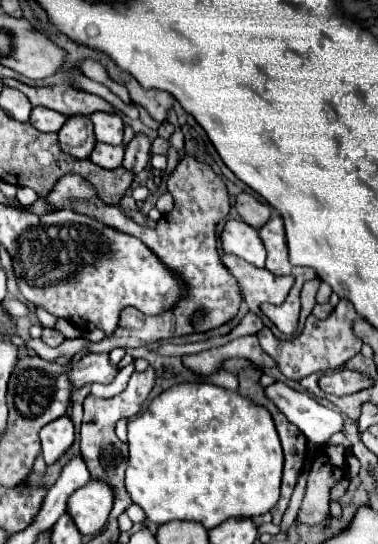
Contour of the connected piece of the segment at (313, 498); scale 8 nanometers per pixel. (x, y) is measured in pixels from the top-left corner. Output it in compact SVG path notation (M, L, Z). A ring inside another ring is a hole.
M325 450L319 452L317 460L313 462L309 470L309 480L307 480L307 494L303 500L303 506L297 514L297 522L315 526L321 524L327 516L327 504L329 504L329 492L331 488L345 478L345 466L337 468L331 462L327 462Z

